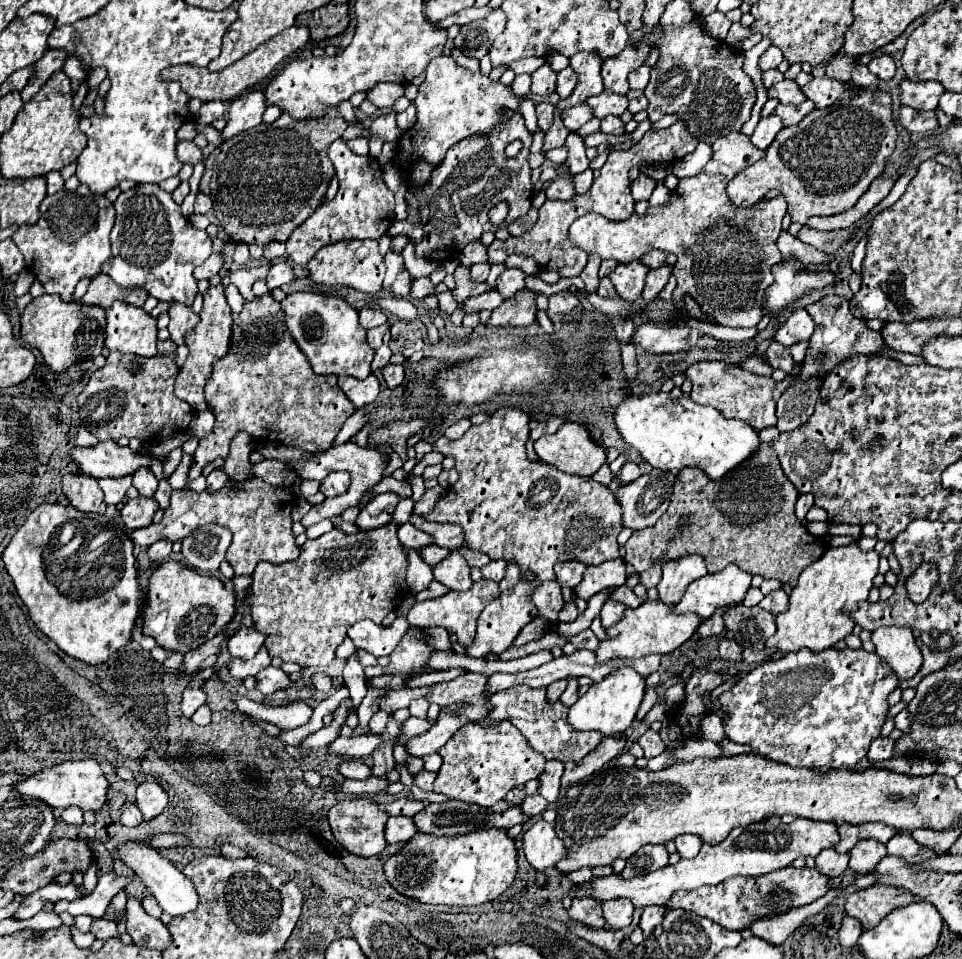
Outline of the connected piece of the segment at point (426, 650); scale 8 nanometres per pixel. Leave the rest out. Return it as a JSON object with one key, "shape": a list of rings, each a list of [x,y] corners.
{"shape":[[[409,627],[397,649],[391,653],[387,673],[369,679],[367,685],[379,691],[407,689],[409,679],[423,673],[431,673],[429,659],[433,653],[435,649],[429,645],[425,631],[419,627]]]}

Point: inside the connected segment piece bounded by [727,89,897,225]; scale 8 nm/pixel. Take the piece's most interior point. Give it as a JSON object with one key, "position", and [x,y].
{"position":[822,166]}

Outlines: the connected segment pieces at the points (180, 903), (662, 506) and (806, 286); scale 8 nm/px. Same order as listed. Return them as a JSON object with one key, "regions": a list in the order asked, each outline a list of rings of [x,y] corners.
{"regions":[[[[127,841],[125,845],[119,845],[121,859],[125,861],[127,867],[135,871],[135,875],[145,883],[149,893],[159,901],[163,911],[171,917],[181,917],[197,909],[199,905],[199,895],[195,891],[193,881],[187,881],[187,877],[165,857],[161,857],[155,849],[151,849],[147,843],[137,843],[137,841]]],[[[651,469],[633,483],[621,485],[615,497],[623,509],[623,527],[633,531],[655,525],[667,511],[673,493],[673,473]]],[[[785,257],[779,265],[771,267],[771,273],[775,281],[765,289],[763,303],[763,309],[769,315],[779,315],[789,303],[837,283],[833,271],[811,273],[795,257]]]]}

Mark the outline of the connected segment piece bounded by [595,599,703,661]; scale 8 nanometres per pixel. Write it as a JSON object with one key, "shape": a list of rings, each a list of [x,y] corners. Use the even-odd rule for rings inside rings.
{"shape":[[[647,599],[643,605],[639,605],[637,609],[627,609],[625,617],[607,629],[609,639],[599,643],[597,659],[599,661],[609,661],[615,657],[645,657],[651,653],[671,653],[675,651],[679,645],[683,645],[695,631],[697,627],[703,623],[703,619],[695,613],[687,613],[687,615],[677,615],[673,611],[673,605],[667,605],[663,601],[651,601]]]}

